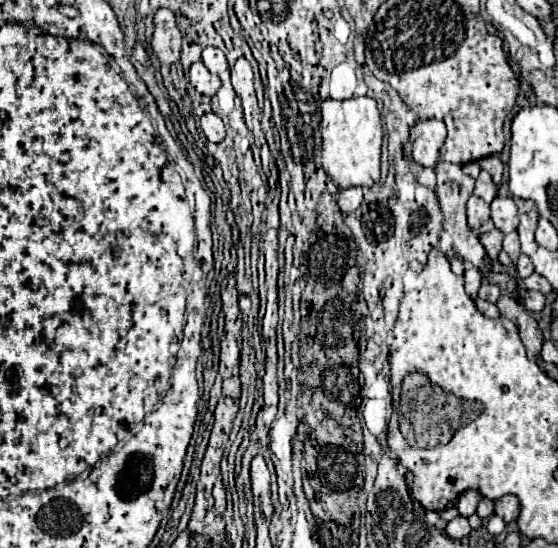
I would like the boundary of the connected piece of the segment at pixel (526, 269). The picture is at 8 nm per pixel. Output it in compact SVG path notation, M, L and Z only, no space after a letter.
M524 253L520 255L520 259L518 259L516 267L518 267L518 277L520 277L520 279L524 279L524 277L528 277L528 275L532 275L532 273L534 273L534 265L532 265L530 257L528 257L528 255L524 255Z

